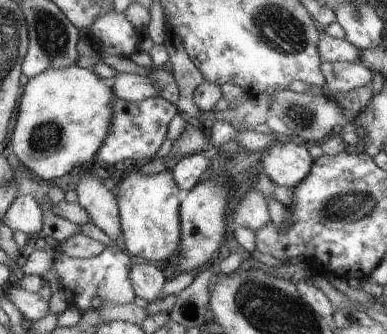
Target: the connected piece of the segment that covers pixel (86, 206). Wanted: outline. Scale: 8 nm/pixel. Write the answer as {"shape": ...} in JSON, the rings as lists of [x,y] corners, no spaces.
{"shape":[[[90,173],[77,174],[80,178],[76,188],[77,203],[89,214],[92,221],[106,236],[109,242],[121,242],[121,224],[115,191],[109,191],[102,179]]]}

